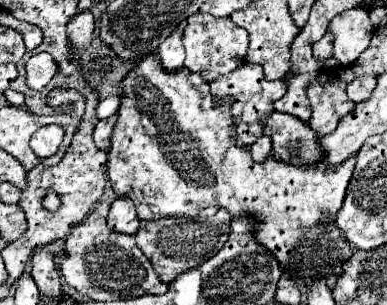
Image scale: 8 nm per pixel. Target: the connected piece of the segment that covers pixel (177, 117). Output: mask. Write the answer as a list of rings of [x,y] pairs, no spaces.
[[[154,53],[142,57],[136,67],[120,81],[122,103],[118,109],[118,121],[112,133],[112,147],[108,151],[108,179],[116,195],[128,195],[140,219],[156,217],[210,217],[224,207],[232,217],[252,215],[254,237],[264,245],[280,263],[288,277],[294,277],[300,285],[322,277],[328,289],[334,289],[344,263],[352,257],[352,247],[334,225],[334,217],[342,207],[346,189],[356,165],[356,157],[346,159],[332,169],[302,169],[274,157],[264,163],[254,163],[250,147],[238,147],[234,143],[234,123],[230,113],[230,99],[214,101],[210,97],[210,85],[198,73],[190,69],[176,69],[170,73],[164,69]]]

